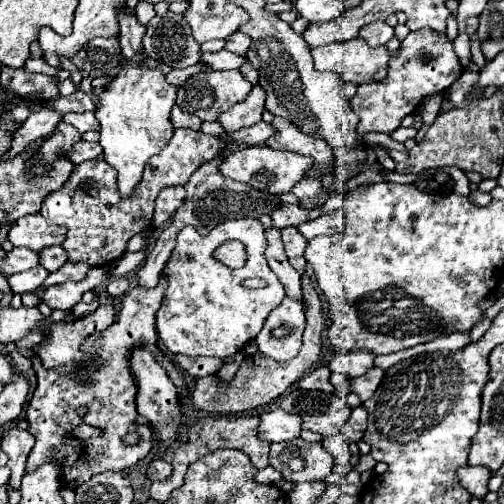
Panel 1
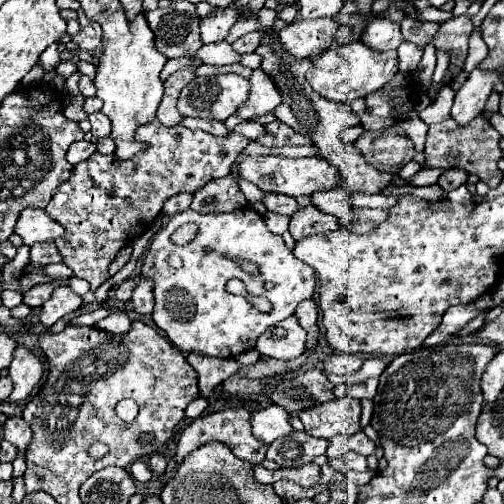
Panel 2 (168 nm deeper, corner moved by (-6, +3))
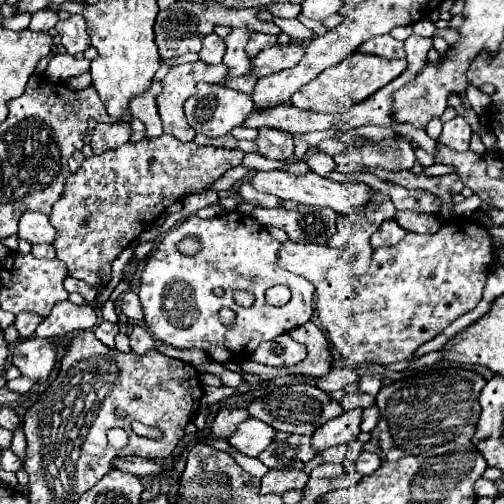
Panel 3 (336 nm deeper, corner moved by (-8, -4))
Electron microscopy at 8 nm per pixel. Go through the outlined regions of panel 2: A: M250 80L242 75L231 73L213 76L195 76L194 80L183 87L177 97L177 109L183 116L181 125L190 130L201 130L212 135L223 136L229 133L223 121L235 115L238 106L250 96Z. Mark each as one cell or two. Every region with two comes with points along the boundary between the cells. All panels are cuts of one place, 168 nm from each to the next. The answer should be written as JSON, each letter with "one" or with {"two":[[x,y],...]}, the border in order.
{"A":{"two":[[183,116],[211,117],[222,122]]}}

